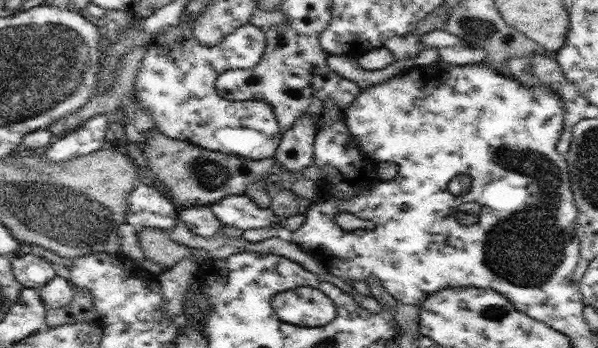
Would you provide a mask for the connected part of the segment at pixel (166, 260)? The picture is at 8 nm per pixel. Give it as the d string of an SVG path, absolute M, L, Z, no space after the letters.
M140 227L138 238L146 259L162 265L166 270L184 259L189 259L194 255L194 250L197 250L175 243L163 229Z

